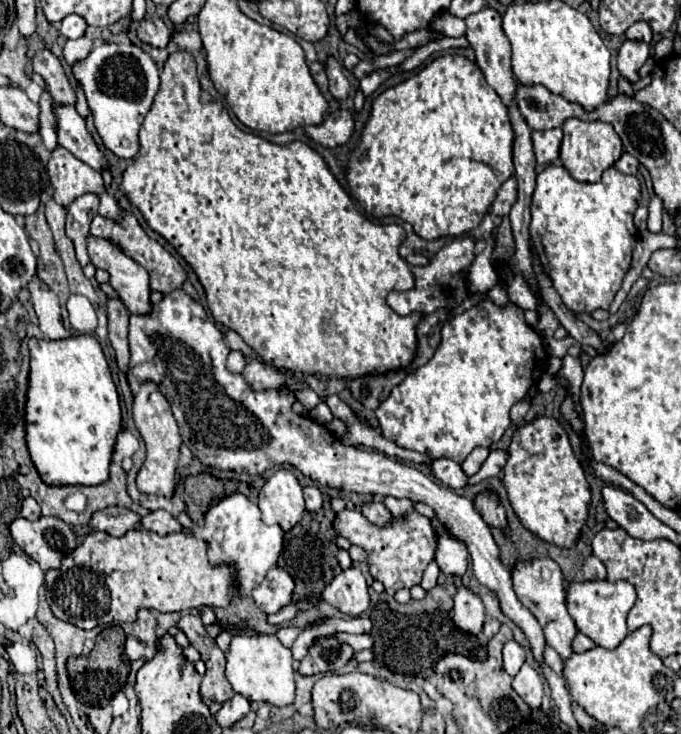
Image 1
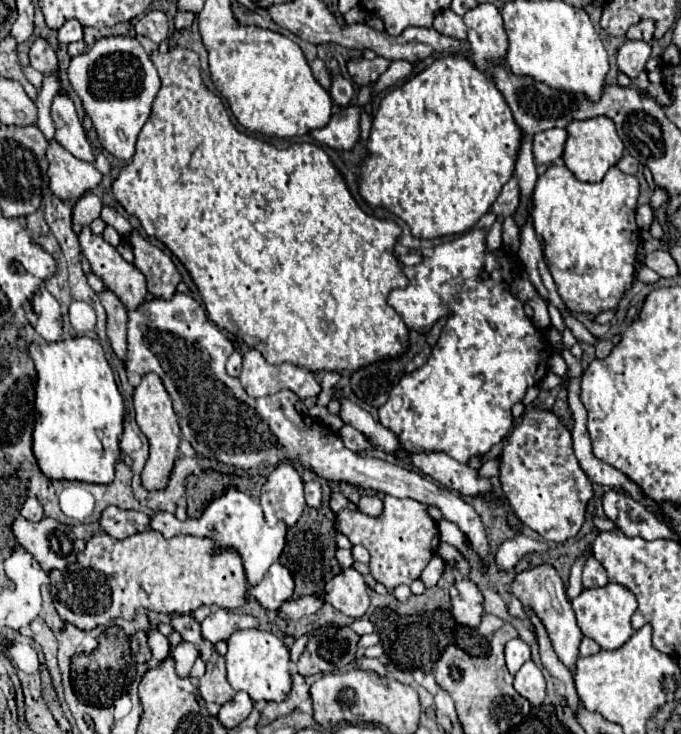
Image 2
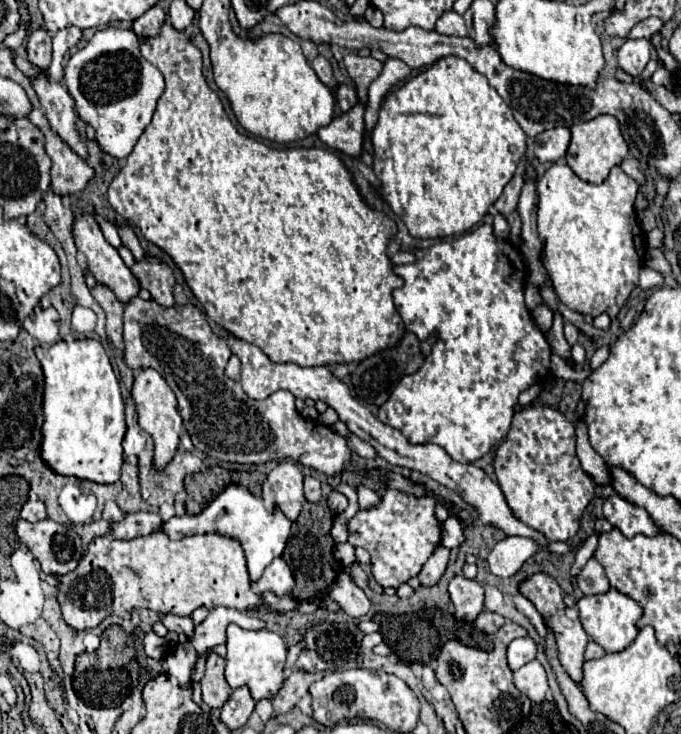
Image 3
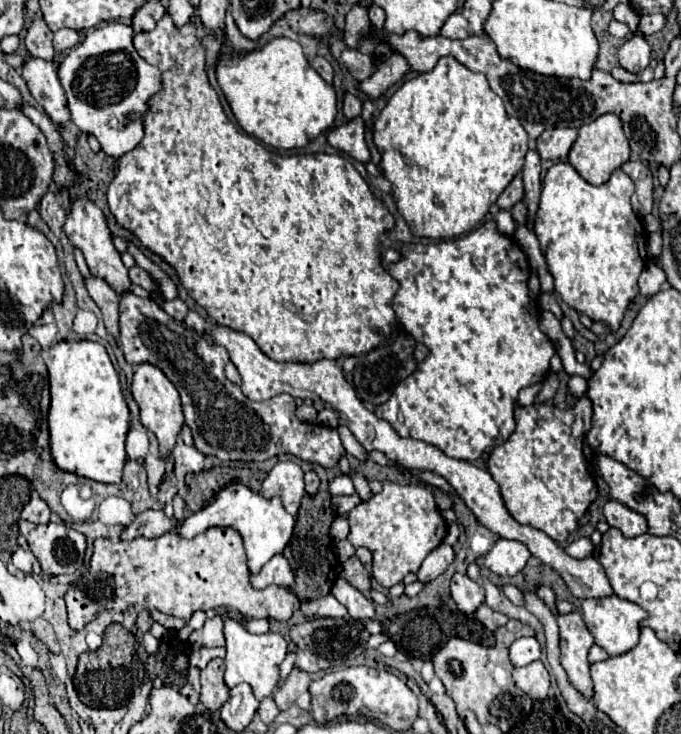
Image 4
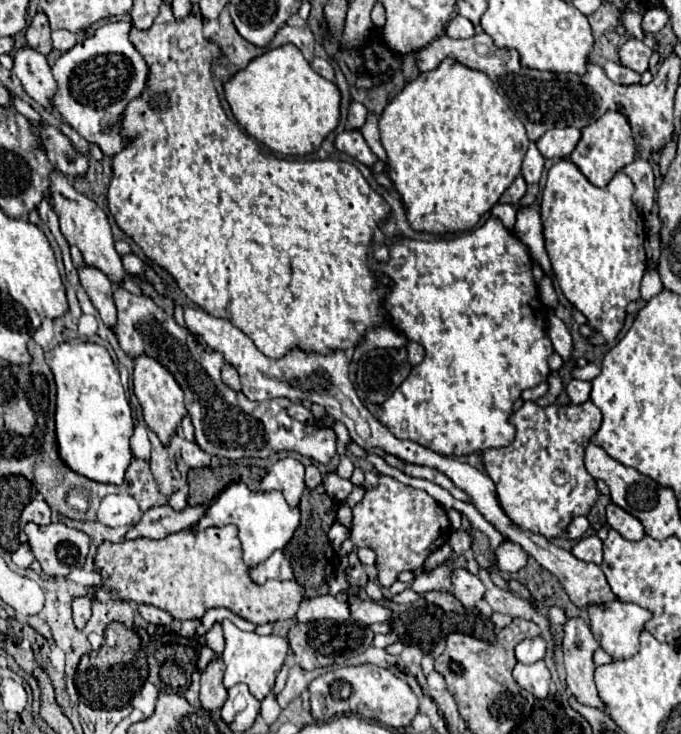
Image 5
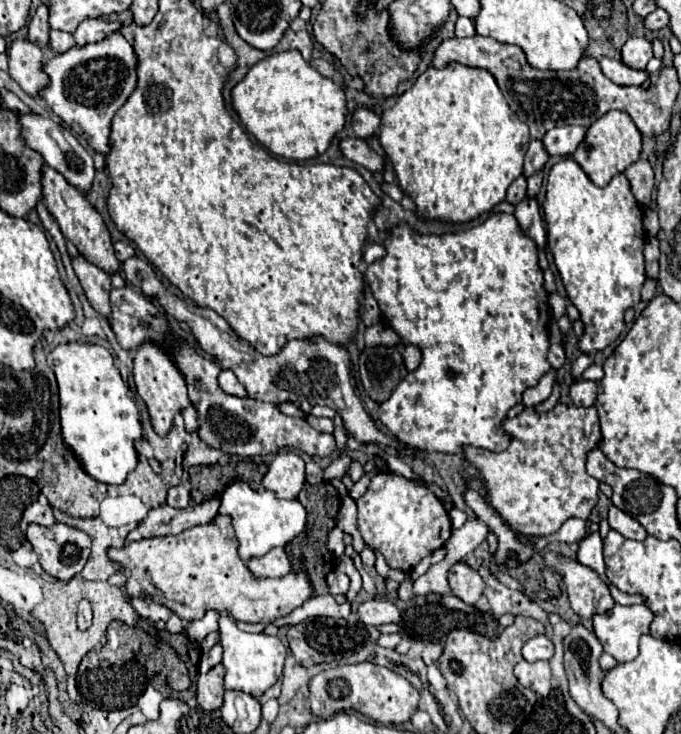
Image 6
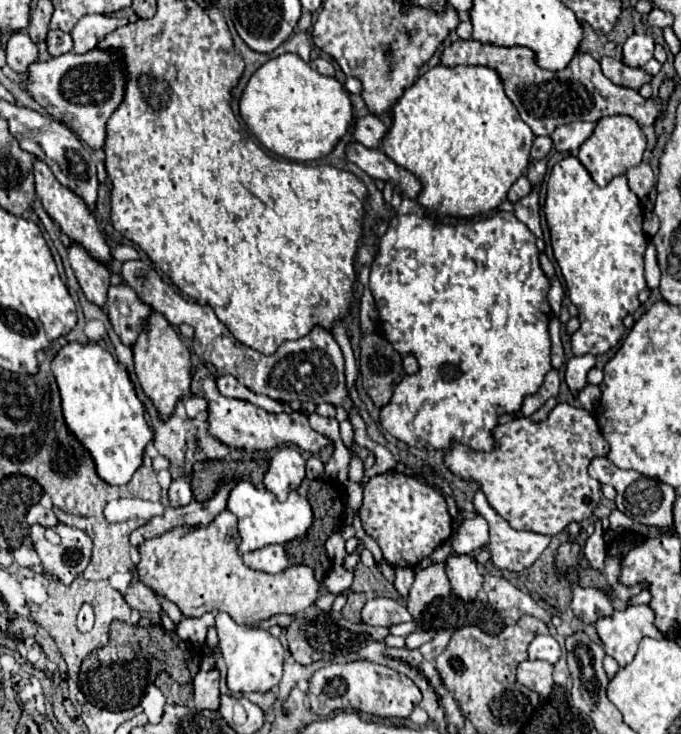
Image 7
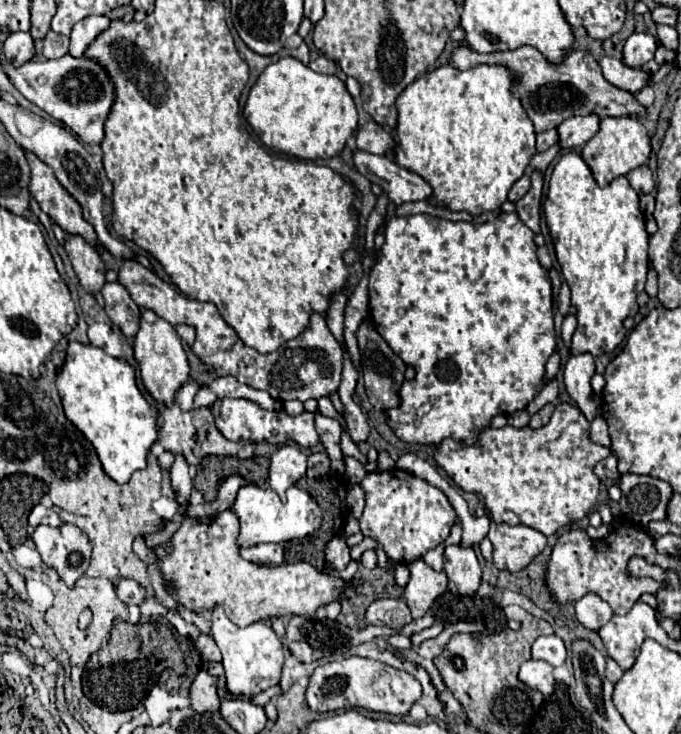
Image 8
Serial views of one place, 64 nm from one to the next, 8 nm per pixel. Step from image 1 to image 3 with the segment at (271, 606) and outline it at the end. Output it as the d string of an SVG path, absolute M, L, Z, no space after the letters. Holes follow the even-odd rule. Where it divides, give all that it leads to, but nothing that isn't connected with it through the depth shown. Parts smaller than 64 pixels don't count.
M276 558L264 570L262 578L252 584L252 592L254 594L272 592L276 596L286 596L286 594L292 592L292 588L294 588L294 578L292 578L292 572L290 572L288 564L282 558Z

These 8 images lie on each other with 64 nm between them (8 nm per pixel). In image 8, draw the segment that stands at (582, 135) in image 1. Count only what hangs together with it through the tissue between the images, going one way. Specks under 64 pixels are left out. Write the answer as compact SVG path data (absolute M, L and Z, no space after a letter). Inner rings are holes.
M634 116L602 118L600 130L582 146L580 156L592 170L592 176L598 182L598 186L608 186L614 178L628 174L630 170L646 164L650 156L650 136L646 128L640 124L640 120Z

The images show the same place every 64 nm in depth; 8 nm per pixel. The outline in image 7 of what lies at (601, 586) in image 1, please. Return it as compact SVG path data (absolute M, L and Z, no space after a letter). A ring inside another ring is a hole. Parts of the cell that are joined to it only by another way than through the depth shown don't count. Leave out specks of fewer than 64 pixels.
M628 606L626 610L614 610L608 618L596 622L598 636L608 656L612 656L620 666L630 664L636 656L638 644L644 636L664 638L654 626L654 612L650 606Z

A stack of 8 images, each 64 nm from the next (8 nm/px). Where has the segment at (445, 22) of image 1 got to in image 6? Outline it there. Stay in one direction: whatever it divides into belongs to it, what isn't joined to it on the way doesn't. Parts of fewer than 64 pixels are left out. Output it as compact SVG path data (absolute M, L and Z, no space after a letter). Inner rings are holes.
M460 16L454 24L454 36L456 38L466 38L466 36L474 36L476 30L474 30L474 22L470 18L464 18Z

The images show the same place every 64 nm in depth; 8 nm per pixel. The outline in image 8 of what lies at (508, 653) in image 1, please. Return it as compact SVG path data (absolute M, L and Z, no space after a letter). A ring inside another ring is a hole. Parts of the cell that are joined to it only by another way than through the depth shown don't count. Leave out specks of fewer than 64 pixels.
M552 634L552 636L538 636L532 644L532 658L534 660L546 660L552 666L562 666L566 660L566 648L564 642Z

